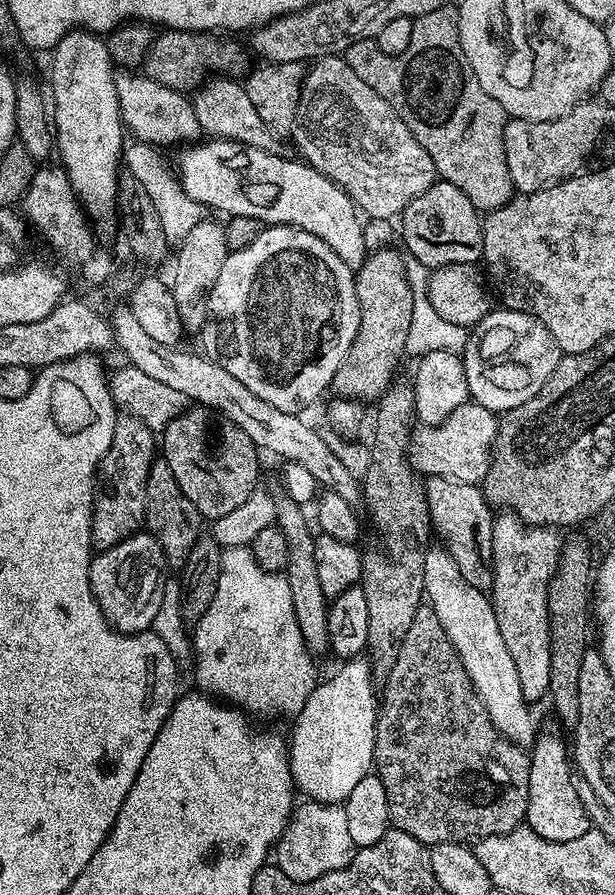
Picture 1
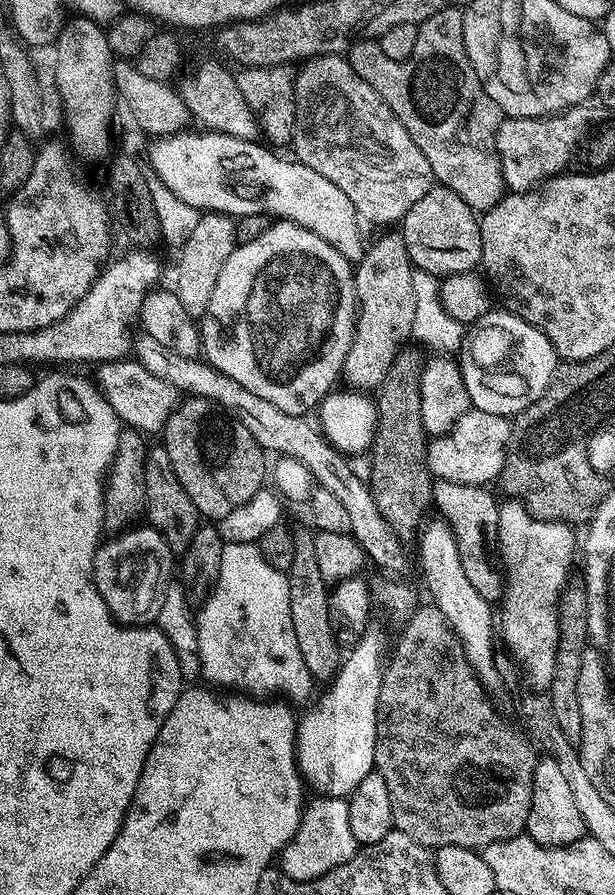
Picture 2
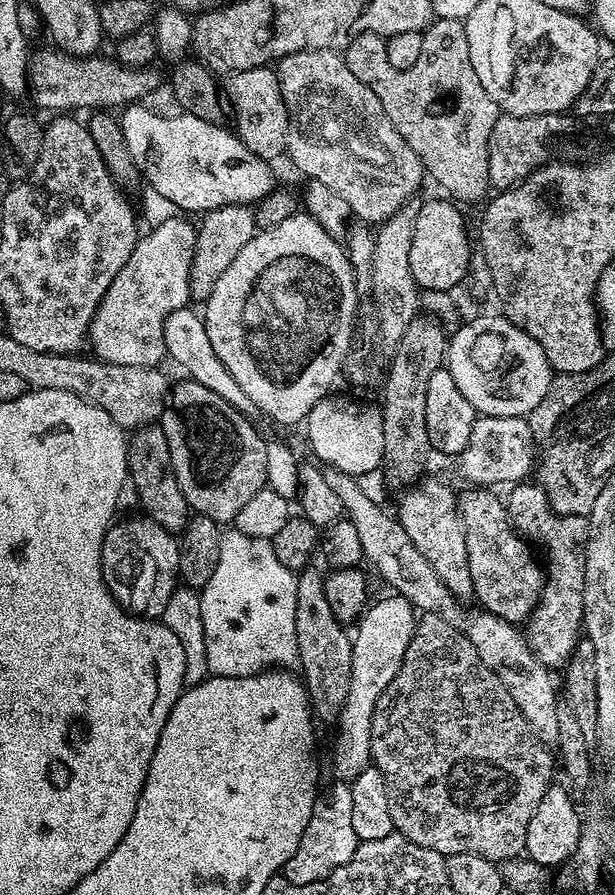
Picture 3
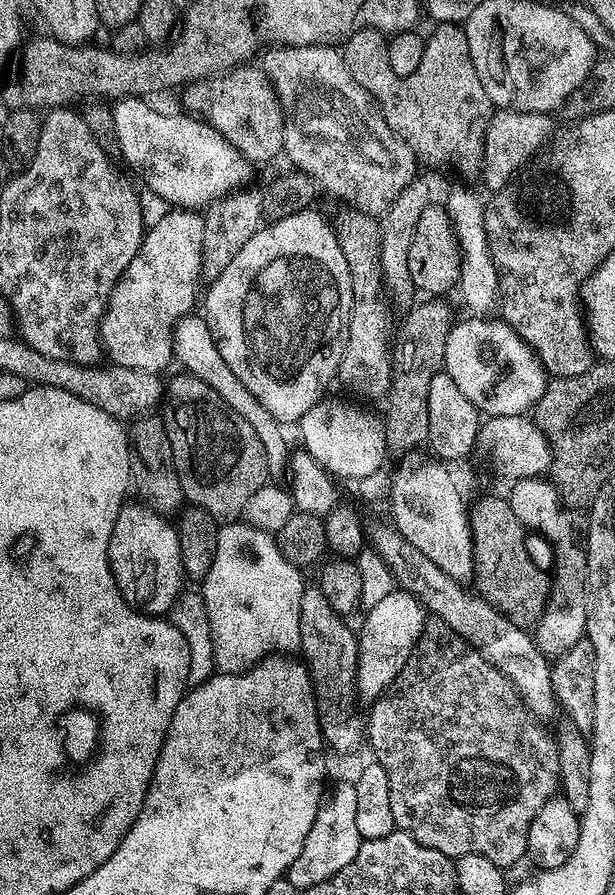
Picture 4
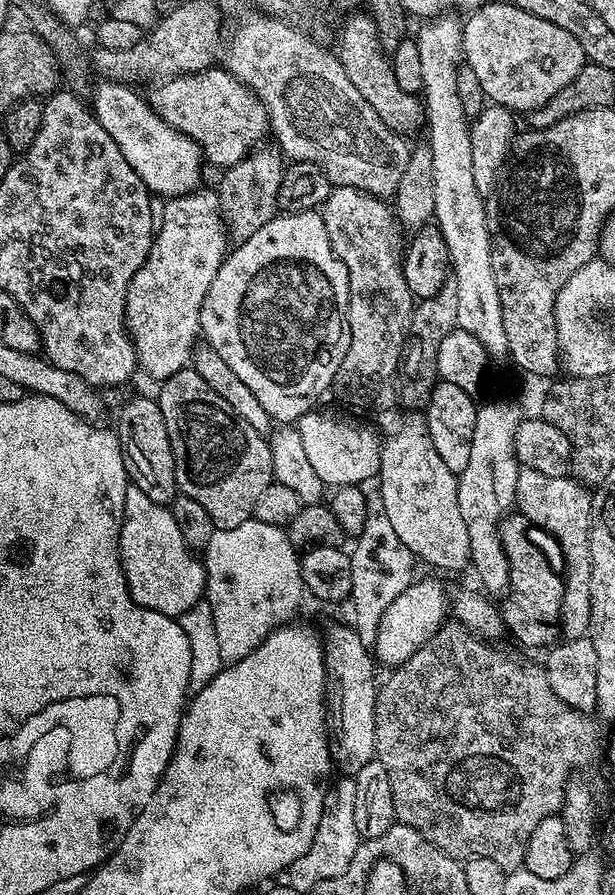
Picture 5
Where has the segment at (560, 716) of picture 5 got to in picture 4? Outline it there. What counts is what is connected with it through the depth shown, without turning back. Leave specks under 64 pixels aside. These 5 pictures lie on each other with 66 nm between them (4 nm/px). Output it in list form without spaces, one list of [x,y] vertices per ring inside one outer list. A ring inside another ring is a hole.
[[[429,619],[425,623],[422,634],[410,654],[406,658],[406,666],[390,682],[388,687],[371,701],[369,712],[366,712],[366,744],[372,747],[375,763],[386,770],[386,778],[390,778],[390,810],[394,814],[397,829],[410,834],[422,846],[430,850],[438,850],[450,857],[465,856],[466,854],[482,854],[490,858],[498,867],[505,870],[511,869],[511,864],[516,864],[520,859],[525,859],[528,851],[528,835],[534,818],[538,818],[538,810],[546,806],[546,802],[557,795],[560,787],[560,771],[558,770],[558,746],[556,736],[543,724],[541,717],[524,704],[520,695],[511,681],[501,674],[498,669],[490,664],[479,653],[479,650],[467,643],[455,633],[454,630],[439,619]]]

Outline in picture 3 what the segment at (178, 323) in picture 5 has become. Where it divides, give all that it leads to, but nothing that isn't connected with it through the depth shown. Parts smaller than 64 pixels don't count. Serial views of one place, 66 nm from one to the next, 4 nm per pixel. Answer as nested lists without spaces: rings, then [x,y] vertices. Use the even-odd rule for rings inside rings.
[[[178,214],[174,218],[170,218],[166,222],[149,227],[148,233],[141,235],[136,241],[134,250],[130,254],[130,258],[126,262],[126,266],[122,266],[122,270],[118,270],[118,278],[114,278],[114,282],[110,282],[110,290],[106,290],[106,294],[102,298],[102,302],[98,306],[98,310],[94,314],[94,318],[88,327],[87,343],[93,348],[95,359],[104,360],[107,364],[117,364],[118,366],[138,366],[139,368],[155,368],[165,359],[164,351],[164,323],[166,318],[170,318],[170,314],[174,314],[174,310],[185,307],[190,300],[190,266],[194,258],[194,246],[196,245],[196,229],[195,223],[191,224],[191,219],[185,218]]]

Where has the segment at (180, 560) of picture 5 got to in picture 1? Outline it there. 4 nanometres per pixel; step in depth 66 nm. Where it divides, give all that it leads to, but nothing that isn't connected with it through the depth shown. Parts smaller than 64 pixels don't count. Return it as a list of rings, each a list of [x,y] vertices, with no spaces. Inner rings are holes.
[[[147,531],[97,551],[88,568],[88,577],[94,598],[104,617],[117,632],[131,634],[151,629],[154,614],[158,614],[158,605],[162,603],[164,581],[166,579],[166,561],[159,542]]]

